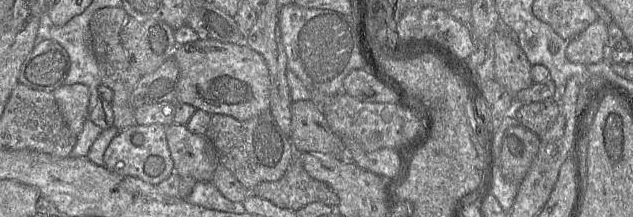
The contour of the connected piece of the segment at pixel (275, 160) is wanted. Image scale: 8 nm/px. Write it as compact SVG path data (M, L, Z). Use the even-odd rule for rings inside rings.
M270 109L246 121L213 114L204 136L213 146L218 164L226 167L250 193L261 182L279 180L297 153L289 136L278 127Z

